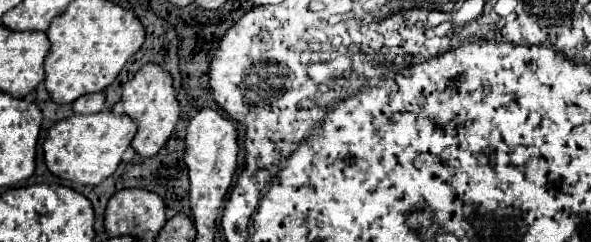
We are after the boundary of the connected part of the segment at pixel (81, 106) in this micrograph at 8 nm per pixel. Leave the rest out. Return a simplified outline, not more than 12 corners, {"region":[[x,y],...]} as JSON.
{"region":[[103,92],[85,94],[73,102],[77,114],[105,110]]}

